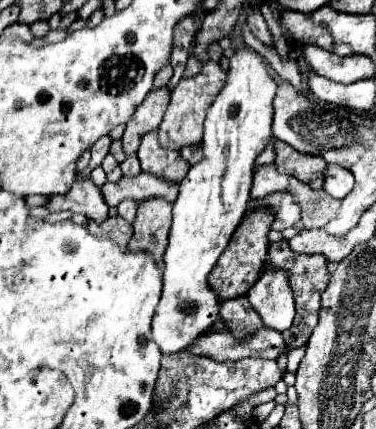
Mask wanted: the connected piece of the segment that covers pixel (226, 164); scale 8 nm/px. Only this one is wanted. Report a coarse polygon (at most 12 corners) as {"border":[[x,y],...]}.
{"border":[[249,48],[173,204],[153,338],[193,344],[207,284],[271,142],[277,84]]}

